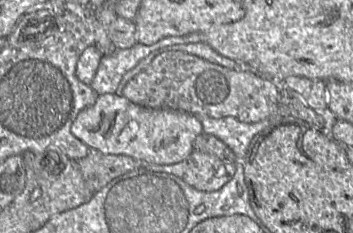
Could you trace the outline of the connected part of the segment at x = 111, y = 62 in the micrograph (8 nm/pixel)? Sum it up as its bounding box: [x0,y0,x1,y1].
[90,33,203,95]

